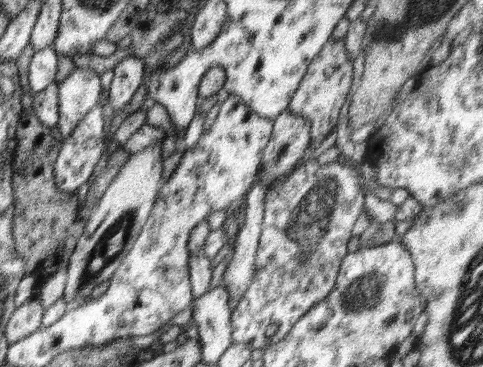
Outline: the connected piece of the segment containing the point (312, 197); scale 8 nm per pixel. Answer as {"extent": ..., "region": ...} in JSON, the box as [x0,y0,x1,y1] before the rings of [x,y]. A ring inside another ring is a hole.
{"extent":[231,159,366,351],"region":[[[344,159],[324,166],[315,161],[303,161],[292,173],[269,185],[263,202],[263,221],[255,256],[253,281],[249,283],[231,314],[231,341],[248,345],[252,351],[280,342],[299,318],[330,294],[339,273],[339,266],[344,256],[349,254],[346,246],[353,236],[353,226],[365,208],[366,192],[362,190],[360,175],[352,163]],[[273,322],[278,324],[278,331],[267,340],[265,328]]]}

